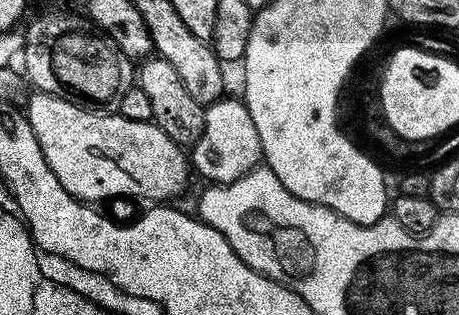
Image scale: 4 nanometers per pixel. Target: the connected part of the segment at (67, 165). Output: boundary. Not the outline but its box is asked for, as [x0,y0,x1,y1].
[24,92,190,204]

